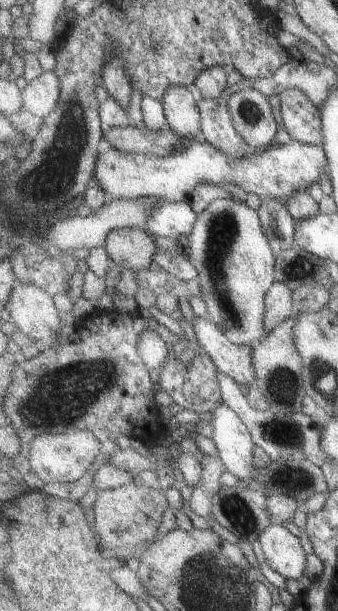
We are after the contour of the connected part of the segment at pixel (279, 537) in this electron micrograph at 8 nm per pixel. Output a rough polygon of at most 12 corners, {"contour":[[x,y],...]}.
{"contour":[[271,525],[259,541],[285,578],[307,574],[309,554],[287,526]]}

